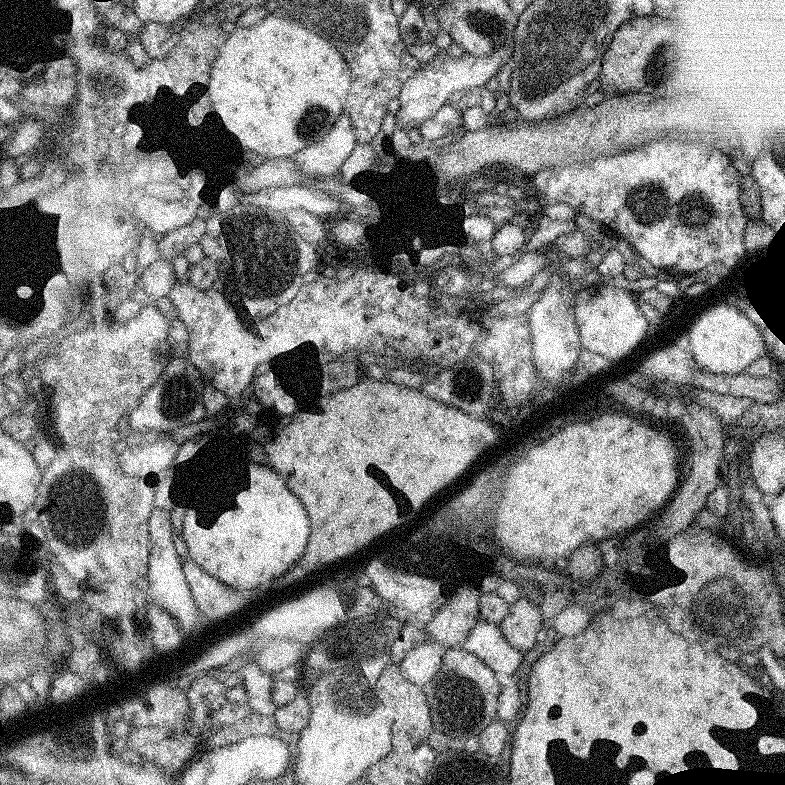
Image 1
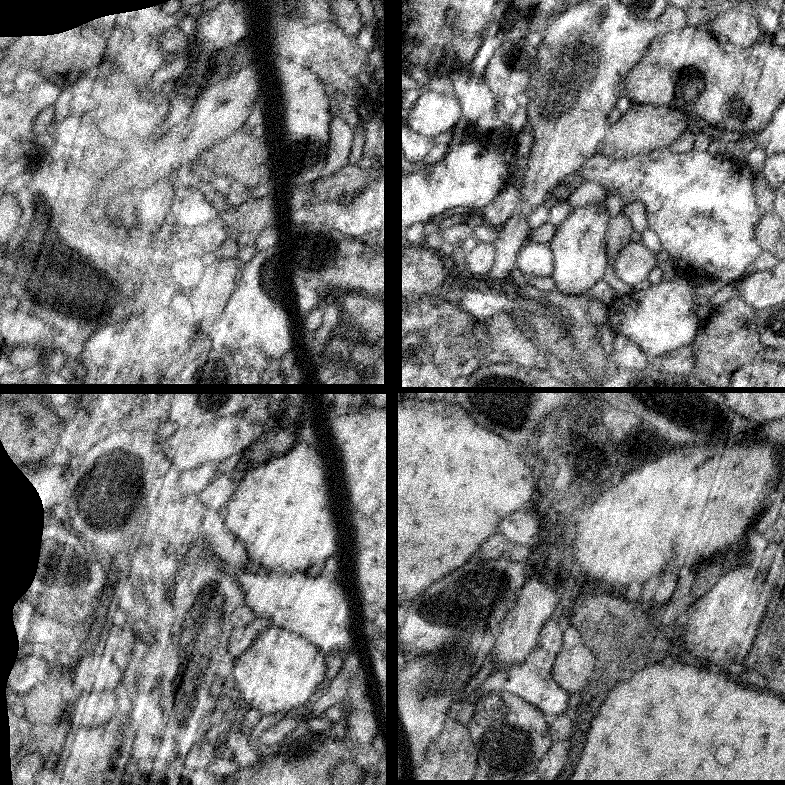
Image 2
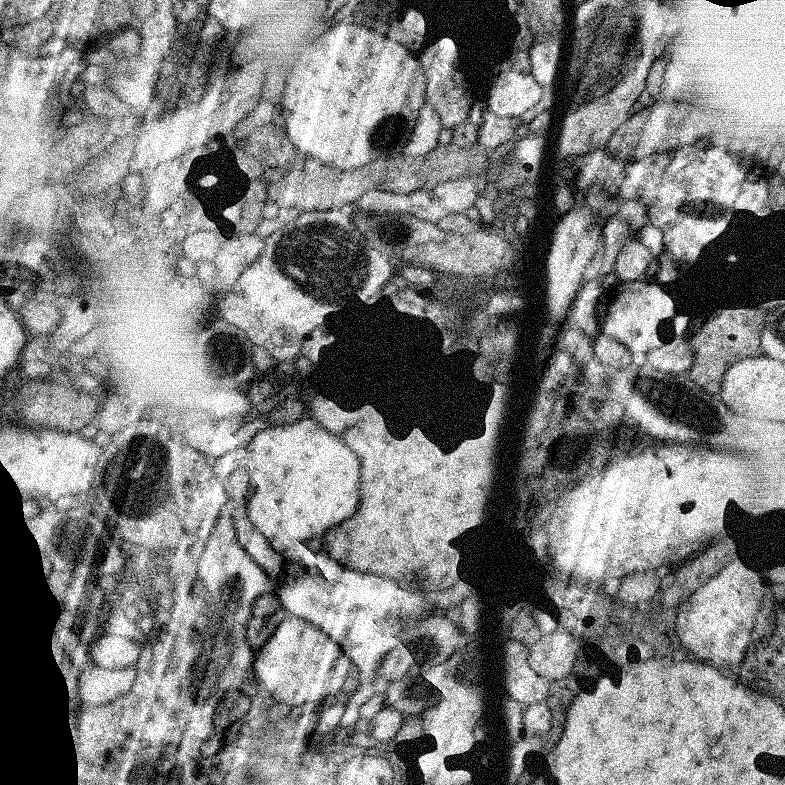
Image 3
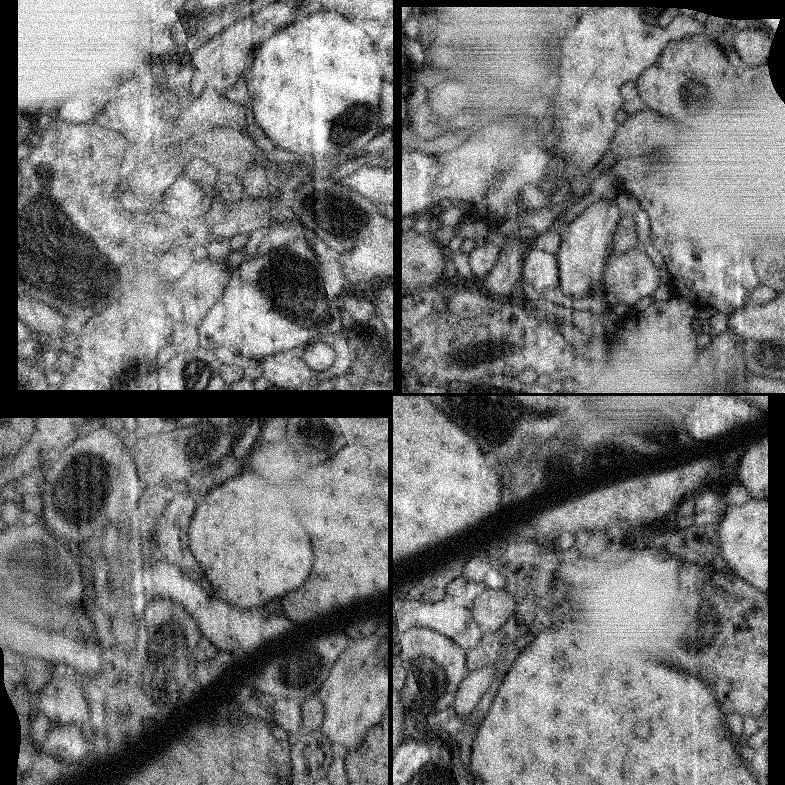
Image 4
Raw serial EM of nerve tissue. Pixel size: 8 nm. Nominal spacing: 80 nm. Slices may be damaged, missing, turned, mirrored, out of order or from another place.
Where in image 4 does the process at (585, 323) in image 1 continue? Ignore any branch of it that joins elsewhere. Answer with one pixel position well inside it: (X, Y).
(663, 339)

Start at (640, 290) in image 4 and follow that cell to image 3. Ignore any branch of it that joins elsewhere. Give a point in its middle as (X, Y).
(635, 260)

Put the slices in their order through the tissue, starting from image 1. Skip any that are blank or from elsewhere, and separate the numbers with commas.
1, 3, 2, 4

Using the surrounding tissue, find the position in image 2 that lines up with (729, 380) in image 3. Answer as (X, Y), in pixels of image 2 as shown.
(740, 380)

